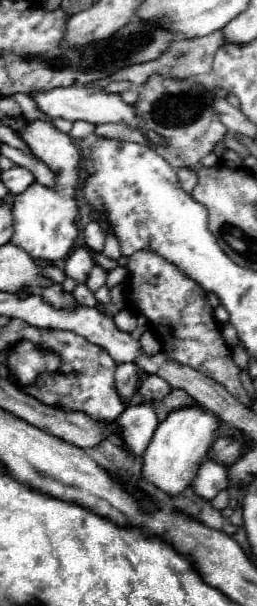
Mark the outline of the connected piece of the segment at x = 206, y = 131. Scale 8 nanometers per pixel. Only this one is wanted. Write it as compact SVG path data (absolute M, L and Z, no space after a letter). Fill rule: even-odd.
M153 74L139 90L139 100L133 104L139 110L139 118L143 120L143 128L131 128L123 122L117 124L95 124L97 138L115 138L125 142L139 142L147 144L159 156L163 156L173 168L183 166L197 166L203 156L207 156L217 142L221 142L227 134L223 122L219 122L219 114L213 110L213 92L203 84L181 80L181 78L167 78L161 74ZM147 132L155 132L159 142L151 142Z

